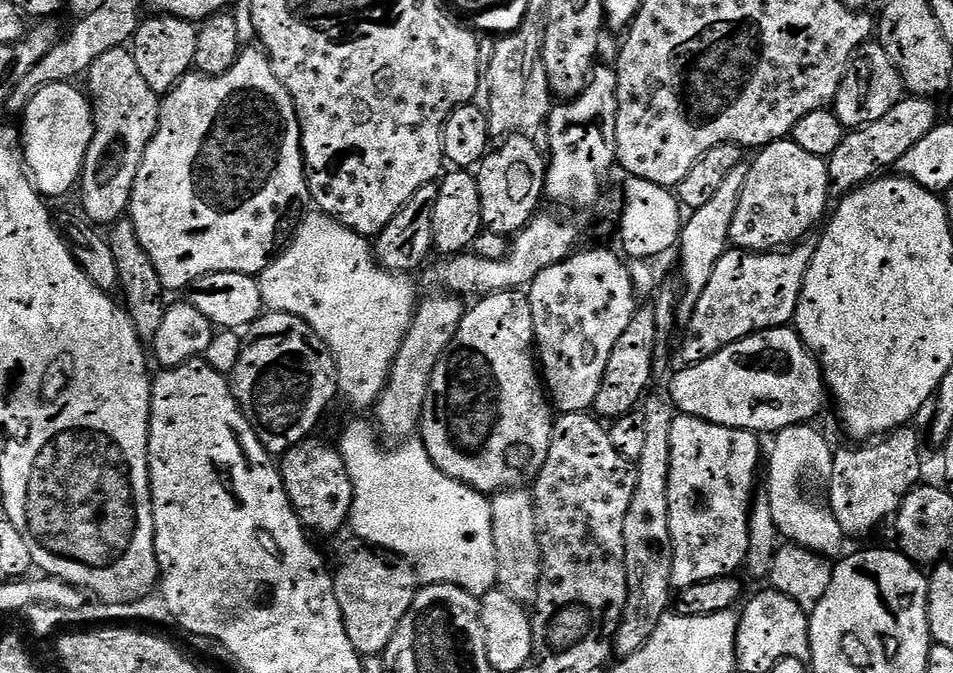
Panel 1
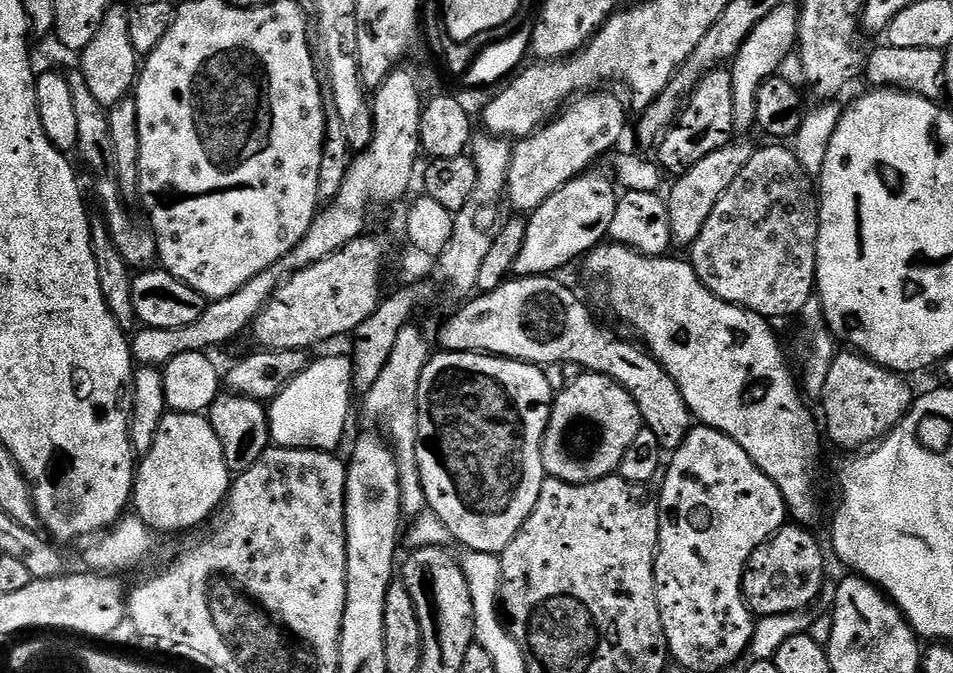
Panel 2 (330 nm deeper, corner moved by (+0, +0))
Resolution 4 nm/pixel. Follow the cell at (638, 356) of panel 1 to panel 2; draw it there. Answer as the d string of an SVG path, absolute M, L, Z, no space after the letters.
M585 371L580 375L584 376L578 377L573 384L568 384L561 392L559 389L555 393L552 413L548 419L542 442L542 462L545 473L551 479L571 484L594 482L619 473L622 457L625 456L630 442L634 442L634 437L642 426L640 411L634 398L618 381L597 372Z

